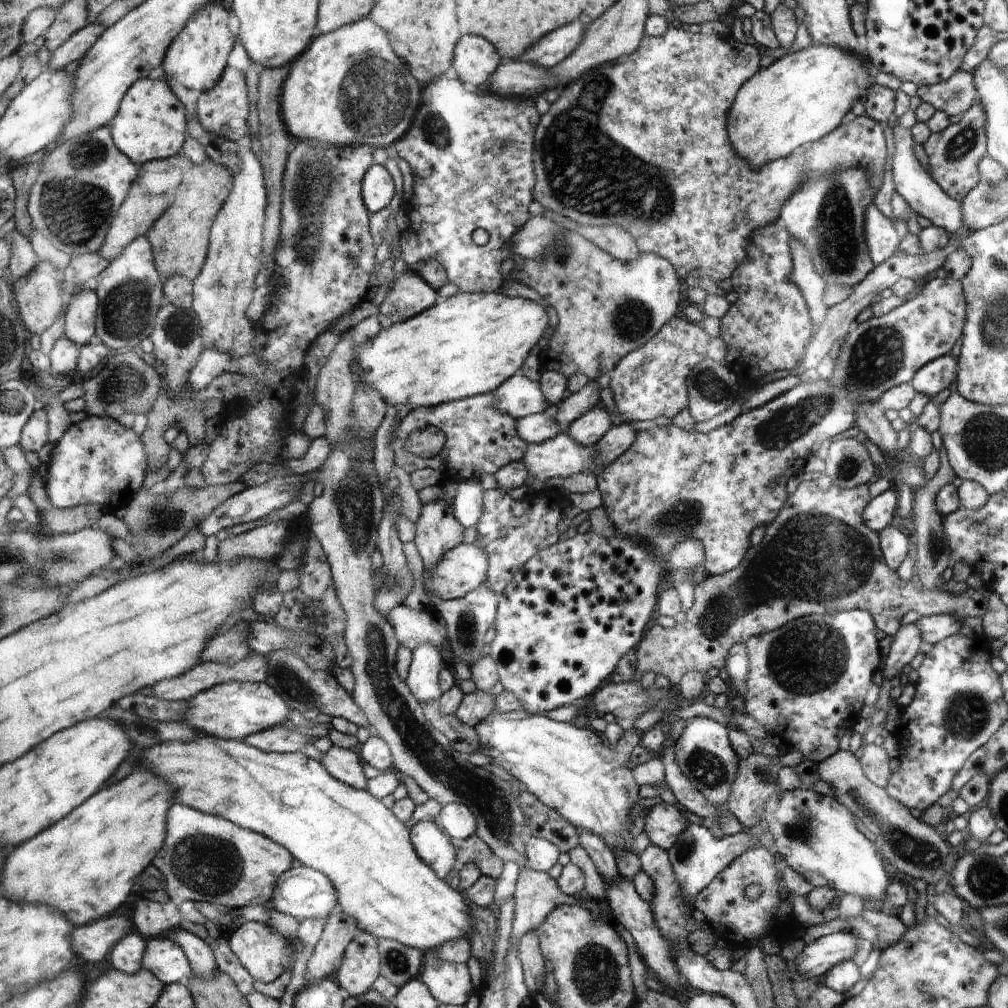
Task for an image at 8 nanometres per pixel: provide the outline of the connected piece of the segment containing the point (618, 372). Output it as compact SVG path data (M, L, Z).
M679 314L666 323L644 347L630 352L617 363L611 372L609 387L622 419L626 418L628 423L654 420L659 416L673 419L686 411L690 402L686 378L694 366L707 358L708 342L712 342L710 336L702 326L698 326L698 322L692 324Z

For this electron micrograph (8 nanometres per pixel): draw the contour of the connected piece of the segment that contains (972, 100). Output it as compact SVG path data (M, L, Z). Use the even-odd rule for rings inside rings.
M965 71L957 72L946 82L918 87L917 96L948 116L965 114L979 101L976 81L971 73Z

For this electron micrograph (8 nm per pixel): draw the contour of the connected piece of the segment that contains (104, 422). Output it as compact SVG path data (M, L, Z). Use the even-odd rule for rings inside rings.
M92 416L72 426L53 450L48 466L50 500L60 508L76 508L84 504L102 506L106 513L129 507L144 488L148 474L148 454L140 434L114 418Z

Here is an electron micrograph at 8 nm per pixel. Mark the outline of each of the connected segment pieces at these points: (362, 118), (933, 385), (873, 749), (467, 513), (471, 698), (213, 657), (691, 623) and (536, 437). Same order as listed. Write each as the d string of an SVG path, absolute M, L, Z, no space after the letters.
M370 18L350 24L350 28L338 28L338 32L318 36L314 44L310 44L310 52L298 56L292 68L282 86L281 100L286 128L296 138L335 147L366 145L372 150L386 149L408 132L420 106L418 80L408 70L408 64L392 52L386 32Z
M950 353L922 367L913 376L910 384L918 394L924 394L932 399L938 392L942 392L956 380L959 367L960 360L954 358Z
M874 743L863 746L858 755L866 778L872 784L885 789L890 776L892 776L890 769L892 757L882 746L877 746Z
M460 482L458 494L454 499L454 516L460 524L466 524L466 528L475 527L482 516L483 489L476 482Z
M475 690L473 693L465 694L455 714L464 724L474 727L491 716L495 709L494 695L482 692L482 690Z
M240 621L224 634L218 634L209 641L209 646L202 655L203 662L221 662L236 664L249 655L249 645L246 644L248 626Z
M816 481L799 484L773 523L765 526L766 534L762 542L750 548L749 556L740 567L721 575L708 574L706 580L696 584L693 605L686 612L684 624L678 623L670 629L655 625L646 632L646 638L634 650L637 660L632 682L640 682L642 674L654 672L668 678L672 687L676 688L686 672L698 671L706 674L710 672L710 668L724 668L729 663L729 651L734 644L743 644L746 640L784 627L786 623L806 615L862 609L872 614L882 632L894 636L900 628L902 616L908 610L914 610L922 617L956 614L962 618L983 618L988 612L989 599L984 596L984 590L968 587L962 594L954 596L940 590L920 590L910 580L904 584L904 580L885 562L881 552L880 534L874 532L864 519L865 508L873 500L869 484L862 484L852 490L840 490L831 485L826 491L821 491L816 486Z
M551 411L517 419L516 428L518 436L521 436L522 440L525 440L529 445L542 444L560 433L560 426Z

